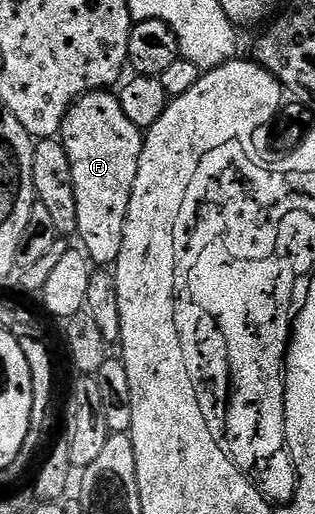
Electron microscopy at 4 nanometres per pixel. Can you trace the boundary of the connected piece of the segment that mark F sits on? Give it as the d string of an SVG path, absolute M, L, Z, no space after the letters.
M93 90L78 98L67 112L59 137L63 148L67 148L67 160L71 160L71 176L75 180L75 209L79 216L76 237L81 238L80 245L89 255L90 263L101 268L112 267L119 252L123 252L123 228L127 224L135 176L139 176L139 156L145 143L143 132L131 124L131 120L127 120L127 112L123 112L123 104L116 93Z

